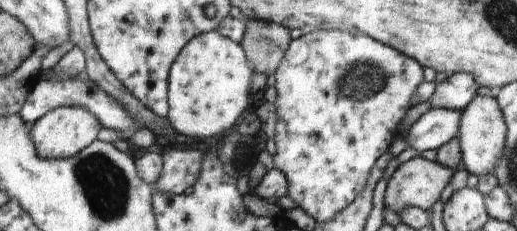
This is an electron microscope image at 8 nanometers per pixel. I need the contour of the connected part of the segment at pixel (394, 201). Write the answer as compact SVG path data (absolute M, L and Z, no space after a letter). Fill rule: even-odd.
M418 156L402 163L386 189L385 209L399 214L408 207L428 210L452 179L452 171Z

